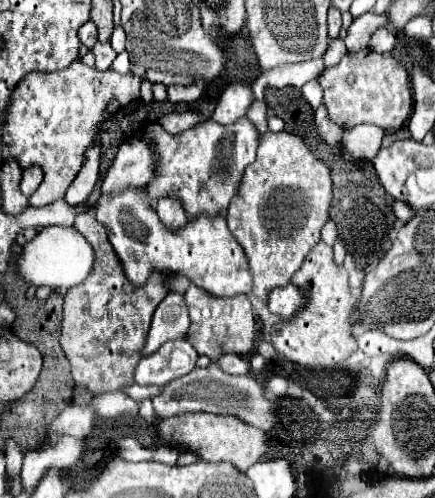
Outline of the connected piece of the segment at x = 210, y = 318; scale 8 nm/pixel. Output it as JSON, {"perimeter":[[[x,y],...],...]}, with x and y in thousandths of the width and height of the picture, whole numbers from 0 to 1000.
{"perimeter":[[[391,552],[386,556],[391,584],[405,588],[428,588],[428,616],[437,633],[437,665],[432,665],[432,685],[441,697],[455,705],[455,713],[474,713],[487,725],[497,725],[506,713],[538,709],[538,713],[566,713],[584,697],[584,677],[589,677],[589,649],[579,633],[579,612],[566,592],[543,592],[543,596],[487,596],[474,584],[464,588],[451,572],[437,572],[432,560],[418,552]]]}

